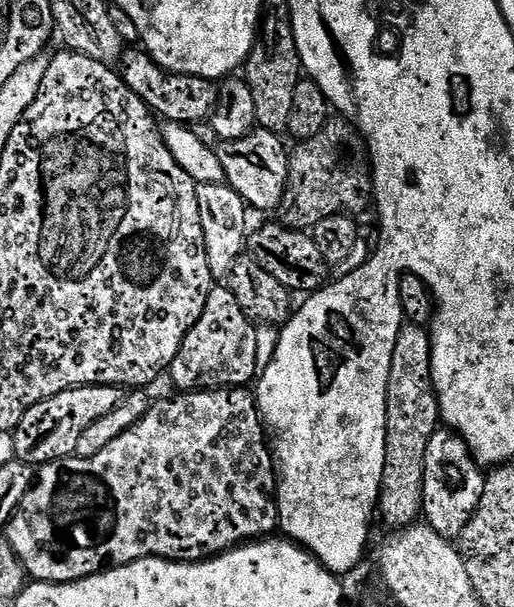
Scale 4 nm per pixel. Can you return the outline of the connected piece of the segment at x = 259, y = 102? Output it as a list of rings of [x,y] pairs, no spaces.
[[[265,16],[263,18],[258,30],[256,46],[252,48],[252,53],[248,56],[248,60],[242,69],[243,80],[248,82],[250,91],[254,95],[257,126],[277,135],[283,134],[287,130],[290,123],[290,111],[294,107],[294,87],[302,79],[300,56],[298,55],[298,47],[294,43],[291,24],[283,16],[281,17]]]

